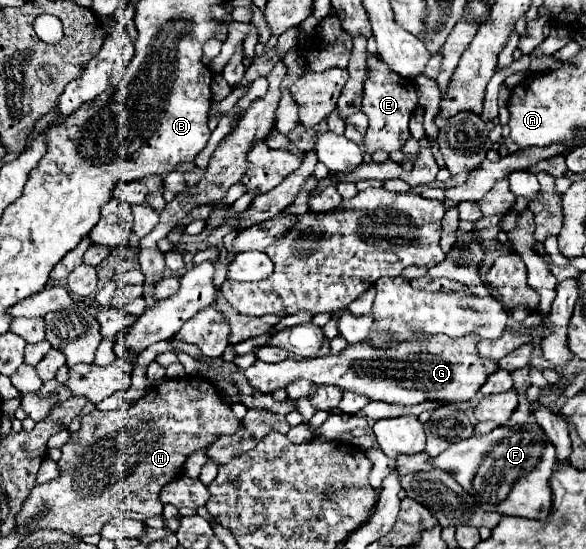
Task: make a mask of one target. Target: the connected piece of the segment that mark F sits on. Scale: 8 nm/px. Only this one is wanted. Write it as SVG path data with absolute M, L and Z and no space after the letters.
M535 422L505 428L499 426L489 434L473 434L467 440L451 444L437 458L431 458L433 468L451 472L455 480L489 512L503 516L521 516L543 520L551 510L549 478L557 466L555 448Z

